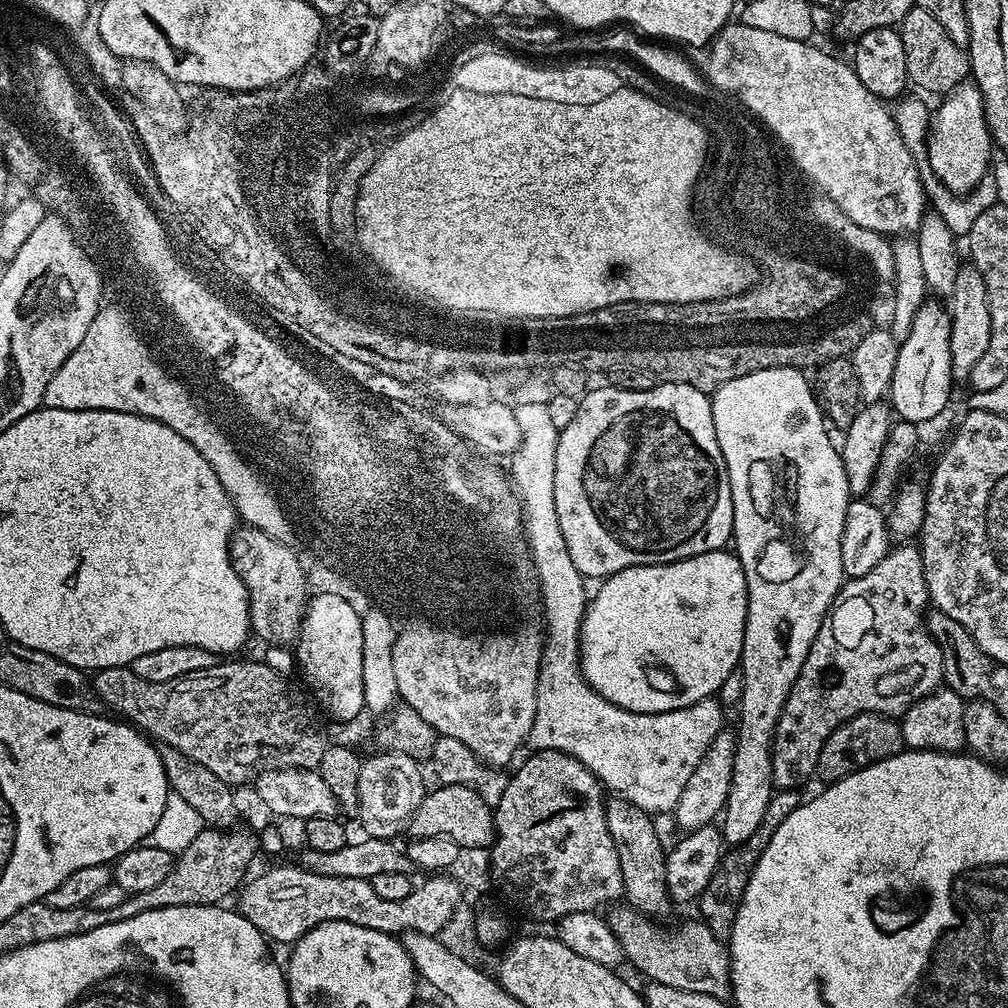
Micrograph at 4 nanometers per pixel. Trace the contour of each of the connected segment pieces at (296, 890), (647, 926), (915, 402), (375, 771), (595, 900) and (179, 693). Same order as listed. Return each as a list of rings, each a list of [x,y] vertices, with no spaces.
[[[272,868],[257,880],[249,879],[239,889],[238,910],[269,941],[291,946],[301,940],[314,926],[322,922],[350,922],[354,926],[366,926],[370,930],[403,934],[418,931],[420,934],[438,936],[442,926],[449,922],[461,898],[459,880],[448,874],[434,874],[424,885],[413,887],[406,898],[389,902],[374,894],[370,880],[362,878],[338,878],[310,872],[307,868]]]
[[[623,906],[617,912],[607,913],[606,919],[612,927],[612,933],[618,938],[620,949],[624,952],[628,962],[640,972],[645,972],[649,981],[675,986],[682,990],[690,990],[698,994],[710,994],[719,1000],[727,1001],[732,994],[732,959],[728,956],[725,941],[719,940],[703,919],[688,920],[677,928],[655,928],[653,921],[644,913],[636,911],[631,906]]]
[[[926,302],[914,314],[910,334],[899,341],[898,358],[894,362],[890,407],[900,420],[924,426],[948,404],[952,396],[954,381],[950,362],[950,328],[952,317],[949,309],[940,304]]]
[[[380,750],[377,756],[372,756],[363,761],[360,765],[360,773],[358,774],[358,802],[360,810],[358,813],[358,821],[365,828],[367,835],[374,840],[392,840],[396,838],[399,832],[403,833],[407,829],[409,820],[412,819],[414,810],[418,810],[418,806],[422,802],[422,798],[426,795],[426,787],[424,788],[424,776],[420,773],[417,757],[408,756],[405,752],[393,752],[391,750]]]
[[[546,750],[545,752],[533,751],[532,757],[521,766],[515,773],[508,777],[506,794],[494,805],[494,851],[491,853],[491,879],[495,887],[500,887],[522,911],[528,916],[533,916],[536,920],[552,920],[559,922],[564,916],[578,914],[579,912],[596,912],[603,904],[608,904],[611,900],[620,900],[624,895],[624,883],[622,882],[622,870],[618,862],[618,850],[614,846],[614,838],[606,826],[605,789],[600,780],[582,762],[578,762],[570,754],[565,752],[555,752]]]
[[[240,658],[229,659],[232,660],[229,664],[213,663],[211,668],[203,668],[201,672],[192,672],[189,676],[179,676],[170,682],[146,682],[128,666],[102,668],[91,677],[92,688],[96,691],[96,699],[105,709],[113,708],[116,711],[113,713],[131,722],[141,733],[206,766],[206,770],[218,774],[218,778],[227,784],[239,786],[248,779],[249,783],[254,776],[252,767],[263,758],[264,752],[277,752],[285,756],[293,768],[319,769],[326,739],[320,733],[320,724],[312,713],[313,705],[304,701],[305,693],[292,688],[283,671],[259,659],[236,659]]]

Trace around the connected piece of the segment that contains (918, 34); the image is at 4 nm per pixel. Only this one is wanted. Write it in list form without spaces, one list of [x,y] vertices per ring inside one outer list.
[[[914,6],[910,14],[906,14],[906,18],[898,25],[898,31],[902,38],[902,46],[906,46],[906,70],[913,85],[917,84],[928,92],[947,94],[969,79],[970,57],[967,51],[954,43],[950,34],[946,34],[942,22],[934,18],[934,14]]]

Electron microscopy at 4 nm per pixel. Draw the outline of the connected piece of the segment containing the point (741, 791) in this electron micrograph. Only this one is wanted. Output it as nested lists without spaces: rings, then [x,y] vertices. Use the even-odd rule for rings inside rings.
[[[776,368],[776,369],[764,369],[758,370],[756,373],[746,374],[745,377],[734,378],[733,381],[728,381],[722,385],[715,392],[711,393],[710,399],[712,402],[712,413],[714,414],[714,430],[718,434],[718,446],[720,447],[722,458],[726,462],[726,470],[728,471],[728,481],[730,482],[730,494],[732,495],[732,540],[734,541],[734,551],[737,558],[742,562],[742,570],[746,574],[746,586],[748,587],[748,613],[746,614],[746,626],[744,627],[744,641],[742,642],[742,654],[740,655],[740,666],[738,669],[738,675],[741,676],[744,681],[742,682],[742,694],[738,701],[738,709],[740,708],[740,730],[735,734],[736,741],[736,754],[734,756],[734,770],[732,771],[732,785],[728,791],[728,801],[724,803],[724,810],[722,813],[722,840],[725,845],[739,846],[753,836],[758,830],[758,826],[762,826],[762,822],[766,818],[766,810],[770,806],[772,797],[774,795],[774,785],[772,782],[772,739],[776,733],[776,727],[778,726],[778,718],[782,714],[782,710],[786,706],[786,698],[790,694],[790,690],[794,686],[794,682],[798,678],[798,674],[802,670],[802,664],[806,662],[806,654],[810,654],[810,646],[814,642],[814,638],[818,634],[818,630],[822,626],[825,616],[832,611],[832,603],[836,601],[836,596],[840,592],[840,588],[846,582],[844,575],[844,567],[842,566],[842,530],[846,526],[846,510],[848,509],[848,502],[850,499],[850,493],[848,491],[848,479],[846,478],[846,470],[844,469],[844,463],[840,457],[839,447],[828,437],[829,425],[826,423],[826,417],[820,407],[820,401],[814,395],[814,388],[808,385],[808,380],[803,371],[798,368]]]

